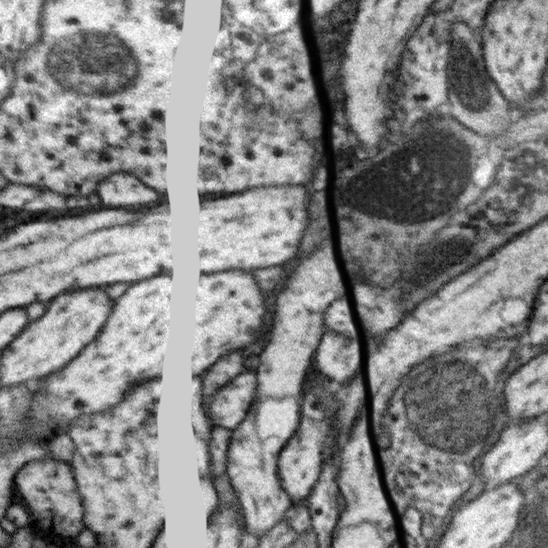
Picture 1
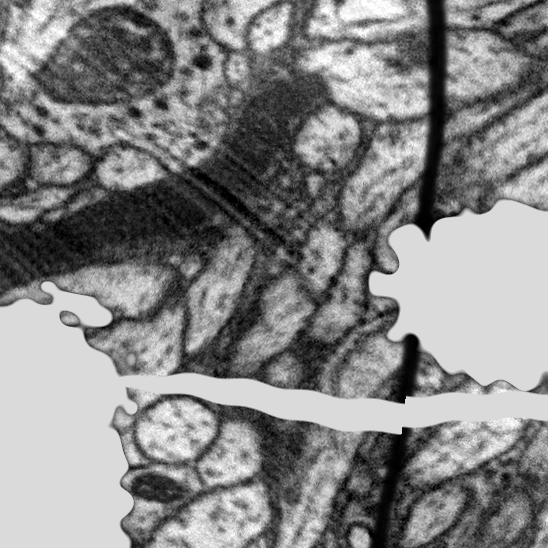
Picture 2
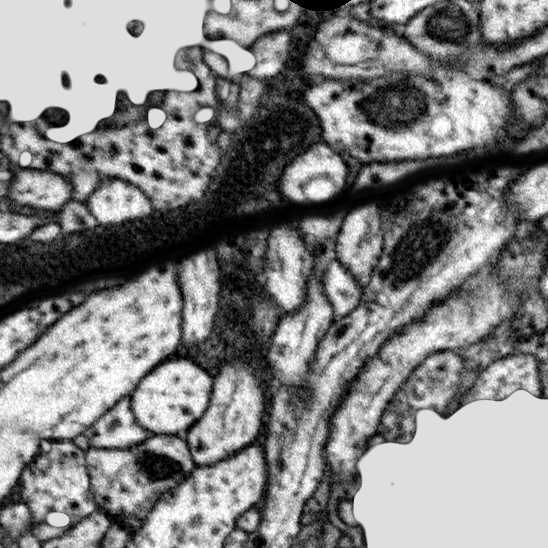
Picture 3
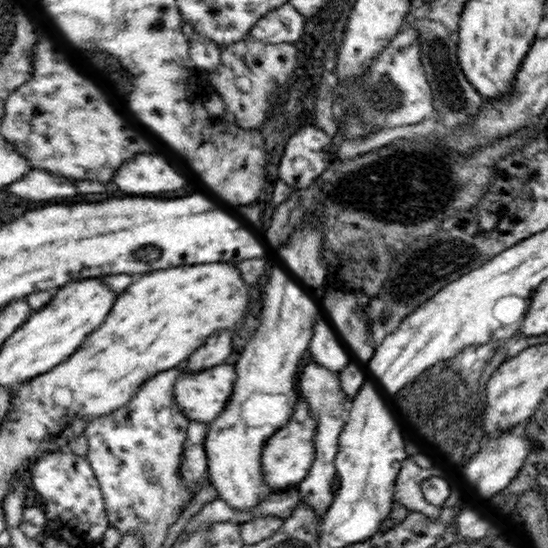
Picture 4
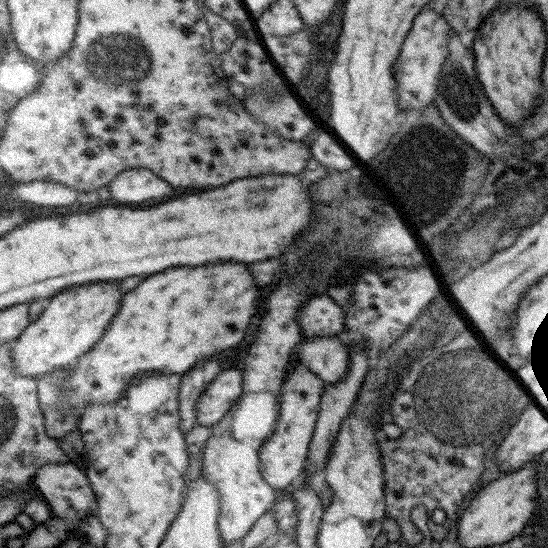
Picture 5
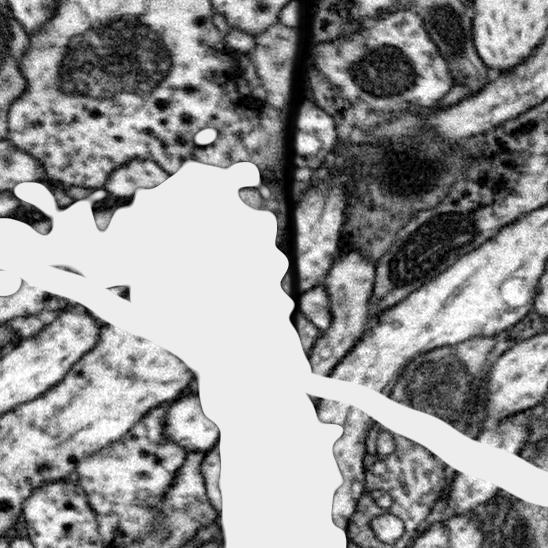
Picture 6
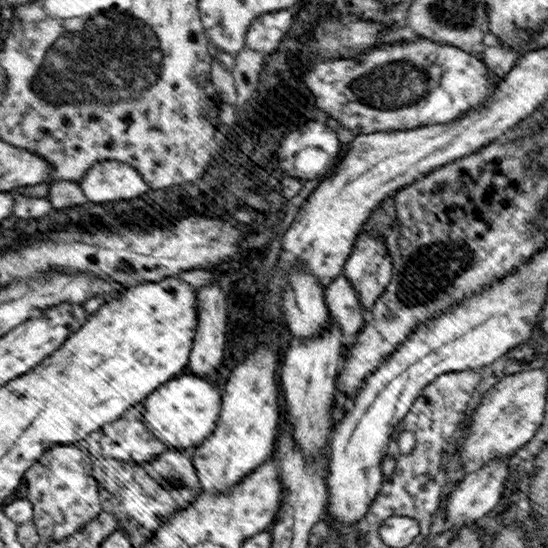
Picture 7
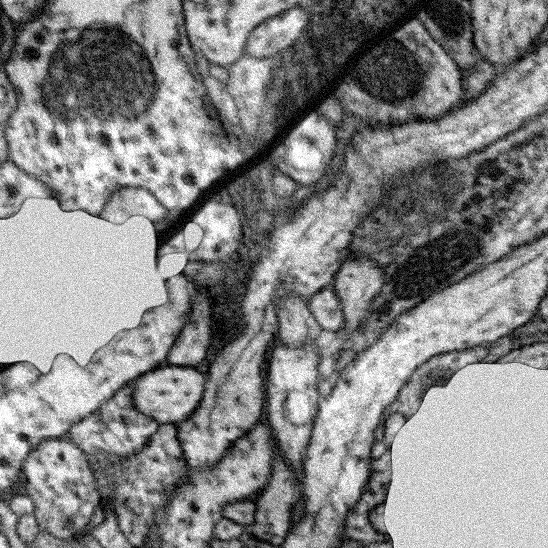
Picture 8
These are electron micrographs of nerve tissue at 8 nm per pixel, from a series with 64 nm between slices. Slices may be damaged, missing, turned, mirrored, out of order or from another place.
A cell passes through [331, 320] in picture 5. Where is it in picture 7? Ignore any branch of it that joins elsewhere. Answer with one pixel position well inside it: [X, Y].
[345, 308]

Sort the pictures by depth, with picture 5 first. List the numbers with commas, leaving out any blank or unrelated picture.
5, 1, 4, 6, 8, 7, 3, 2

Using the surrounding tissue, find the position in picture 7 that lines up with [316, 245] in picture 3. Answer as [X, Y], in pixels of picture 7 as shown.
[326, 262]

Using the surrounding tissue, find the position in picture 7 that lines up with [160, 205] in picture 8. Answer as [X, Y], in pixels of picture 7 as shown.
[145, 184]

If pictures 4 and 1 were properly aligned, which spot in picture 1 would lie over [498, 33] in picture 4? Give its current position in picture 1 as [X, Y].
[524, 26]

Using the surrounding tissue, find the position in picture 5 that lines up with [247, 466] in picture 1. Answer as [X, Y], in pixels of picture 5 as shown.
[222, 465]

